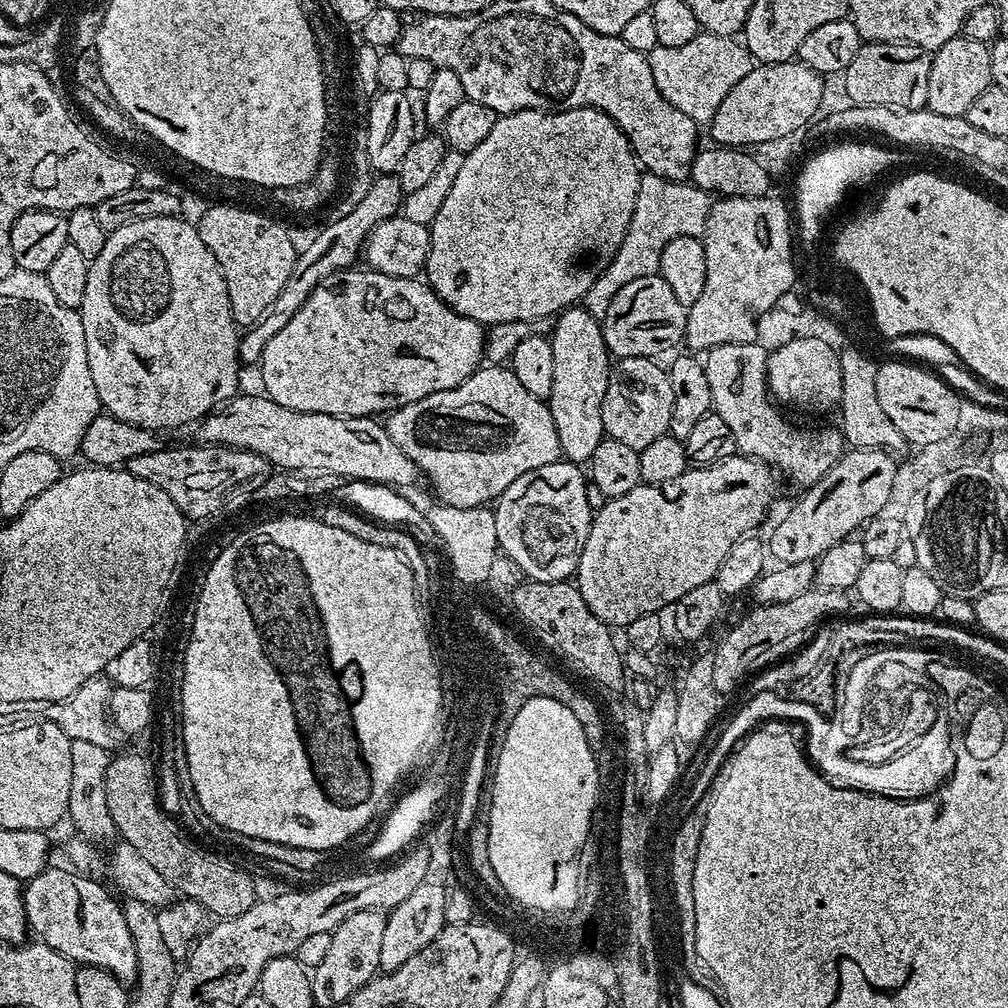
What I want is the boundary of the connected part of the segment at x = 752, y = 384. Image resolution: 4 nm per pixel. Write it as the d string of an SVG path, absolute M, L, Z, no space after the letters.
M727 344L707 353L704 369L706 379L710 381L712 411L717 412L726 426L730 426L739 455L763 460L781 477L789 476L794 483L800 484L801 489L811 488L844 455L846 441L843 431L836 426L799 428L779 412L780 408L774 403L768 386L767 364L770 352L762 344Z

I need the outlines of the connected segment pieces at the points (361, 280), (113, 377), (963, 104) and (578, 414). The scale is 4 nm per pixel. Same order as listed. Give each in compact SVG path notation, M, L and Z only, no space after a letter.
M371 270L356 271L338 272L335 276L330 276L327 280L322 281L310 294L310 298L306 298L302 310L298 310L298 314L294 314L294 318L290 318L290 322L286 322L284 329L278 330L278 334L274 334L274 338L270 338L270 342L266 342L266 350L260 359L258 371L260 371L260 380L264 383L263 391L274 402L278 402L278 406L286 406L290 410L298 410L299 412L317 412L331 416L380 414L376 412L391 414L396 409L418 402L430 394L438 394L442 390L450 390L454 386L466 382L466 378L473 376L476 369L481 367L484 360L485 325L474 322L474 318L466 318L455 312L450 306L446 306L446 302L442 302L442 298L438 298L435 290L423 279L394 278L390 274Z
M180 216L142 218L138 222L118 226L118 230L107 233L101 253L88 265L86 294L82 297L82 306L78 311L82 330L86 334L86 354L90 362L90 375L94 377L94 386L98 390L101 409L107 415L149 428L151 432L157 434L165 434L164 432L170 431L171 428L184 428L192 423L195 425L209 412L215 412L221 404L237 395L239 388L236 387L240 384L240 371L242 371L238 325L236 319L232 317L232 307L222 270L214 254L210 254L206 242L202 242L199 227L195 223L187 224Z
M963 34L950 38L940 49L932 52L930 62L930 86L926 90L928 109L934 114L967 116L970 106L982 90L993 85L990 74L990 47Z
M573 306L564 309L555 317L550 339L554 350L554 386L550 386L546 403L554 418L554 428L558 430L561 457L584 466L591 460L594 450L598 450L598 446L606 438L602 426L602 398L606 398L612 364L604 341L604 330L597 317L591 316L582 306Z

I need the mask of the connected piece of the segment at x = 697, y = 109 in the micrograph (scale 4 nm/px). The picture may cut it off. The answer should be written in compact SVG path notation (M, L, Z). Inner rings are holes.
M701 31L686 46L658 46L652 52L647 53L650 62L650 70L654 70L654 82L658 82L658 90L662 90L662 98L670 102L670 106L678 106L682 114L687 114L698 126L711 125L718 106L722 106L722 98L750 74L754 66L754 59L745 45L739 39L730 36L719 36L713 32Z

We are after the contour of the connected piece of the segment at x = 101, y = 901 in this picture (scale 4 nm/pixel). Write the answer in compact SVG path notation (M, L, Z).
M49 866L38 873L33 880L23 885L24 909L29 929L37 932L39 943L47 948L58 950L68 960L89 968L105 968L110 975L121 982L132 982L136 979L136 951L134 938L130 938L130 926L126 926L124 909L121 901L115 900L99 880L92 880L88 874L79 871L67 872L64 868Z

